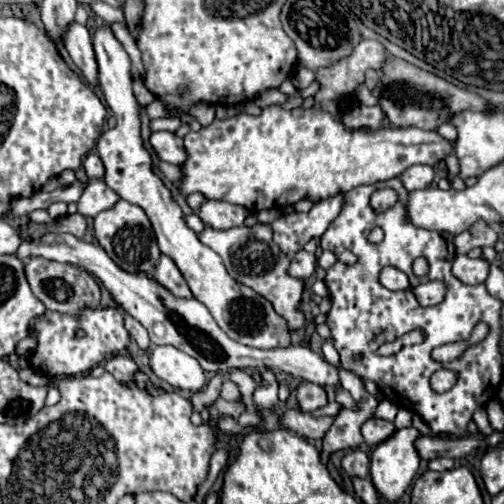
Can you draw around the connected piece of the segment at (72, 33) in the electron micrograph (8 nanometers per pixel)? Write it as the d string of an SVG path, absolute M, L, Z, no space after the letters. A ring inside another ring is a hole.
M78 23L70 25L66 33L66 51L74 61L74 65L80 69L82 77L90 85L98 85L98 63L96 63L90 33L84 25L78 25Z

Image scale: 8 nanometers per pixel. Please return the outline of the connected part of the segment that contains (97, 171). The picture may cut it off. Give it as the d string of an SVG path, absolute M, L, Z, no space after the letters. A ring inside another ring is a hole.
M92 151L92 153L86 157L84 169L86 169L88 179L100 179L100 177L104 177L104 165L102 165L102 159L98 157L96 151Z

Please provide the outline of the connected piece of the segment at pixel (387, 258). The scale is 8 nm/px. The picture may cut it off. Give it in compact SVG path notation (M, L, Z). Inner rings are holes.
M388 179L382 183L356 187L348 193L344 193L344 207L340 215L330 223L326 233L320 237L320 247L328 249L332 253L342 253L344 249L350 249L358 255L358 263L348 267L344 263L334 263L326 271L326 287L330 291L330 311L326 325L330 327L334 347L340 353L342 367L354 371L362 379L374 381L386 399L396 403L402 409L408 409L416 415L420 415L428 427L432 429L432 435L454 435L454 437L466 437L468 423L472 419L472 413L478 407L484 407L488 401L496 399L500 381L502 381L502 359L500 359L500 337L502 337L502 325L500 325L500 309L502 301L492 297L486 289L486 285L464 285L452 275L452 263L454 263L454 245L450 233L438 233L414 227L406 217L406 197L408 191L404 189L400 179ZM378 189L394 189L398 193L398 201L378 213L370 207L370 195ZM374 227L380 227L384 231L384 239L374 245L368 241L368 235ZM416 257L426 257L430 263L430 273L426 277L416 277L412 273L412 261ZM392 265L400 271L404 271L410 279L410 287L404 291L388 291L380 285L378 275L382 267ZM426 281L444 281L448 285L446 299L440 305L434 307L422 307L412 289ZM478 321L486 321L490 325L490 335L478 343L476 347L468 347L462 357L450 361L448 365L440 365L432 361L430 353L438 345L466 341ZM420 329L424 333L424 341L420 345L402 347L394 355L378 355L378 347L384 343L392 343L394 339L406 335L408 331ZM440 367L448 367L458 373L456 385L446 393L434 393L430 387L430 375L438 371Z

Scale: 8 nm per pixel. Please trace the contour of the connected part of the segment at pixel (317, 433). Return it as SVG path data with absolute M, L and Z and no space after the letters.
M334 401L312 413L302 413L298 409L290 409L284 413L282 421L290 431L296 431L300 437L322 439L326 435L326 431L330 429L330 425L334 423L334 417L338 415L338 411L340 411L340 405Z

